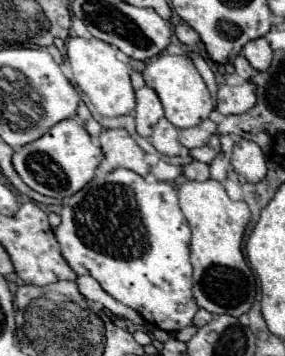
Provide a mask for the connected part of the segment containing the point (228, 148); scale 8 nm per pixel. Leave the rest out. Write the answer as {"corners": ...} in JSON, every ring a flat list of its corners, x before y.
{"corners":[[220,135,220,141,222,141,222,151,220,151,220,155,210,163,210,177,222,183,222,181,226,181,226,169,228,169,228,165,230,165,234,141,230,139,230,135]]}

